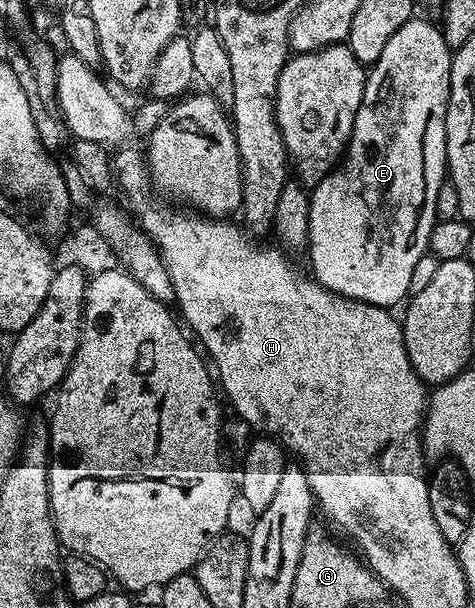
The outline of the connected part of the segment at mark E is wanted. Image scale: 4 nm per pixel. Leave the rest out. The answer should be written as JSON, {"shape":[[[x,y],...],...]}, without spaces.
{"shape":[[[421,16],[407,20],[404,28],[398,29],[388,44],[384,44],[384,52],[380,52],[380,60],[376,60],[369,67],[366,75],[364,96],[360,100],[360,108],[356,112],[354,127],[350,133],[350,142],[346,146],[344,157],[337,167],[331,170],[330,175],[320,184],[310,190],[310,211],[308,212],[308,255],[310,254],[310,270],[314,281],[324,288],[336,292],[345,298],[367,302],[373,306],[394,308],[394,305],[410,294],[409,284],[412,271],[419,259],[430,249],[430,237],[436,221],[436,192],[440,192],[440,184],[447,181],[446,168],[446,109],[450,99],[450,60],[452,51],[444,40],[441,29],[430,22],[425,22]]]}

